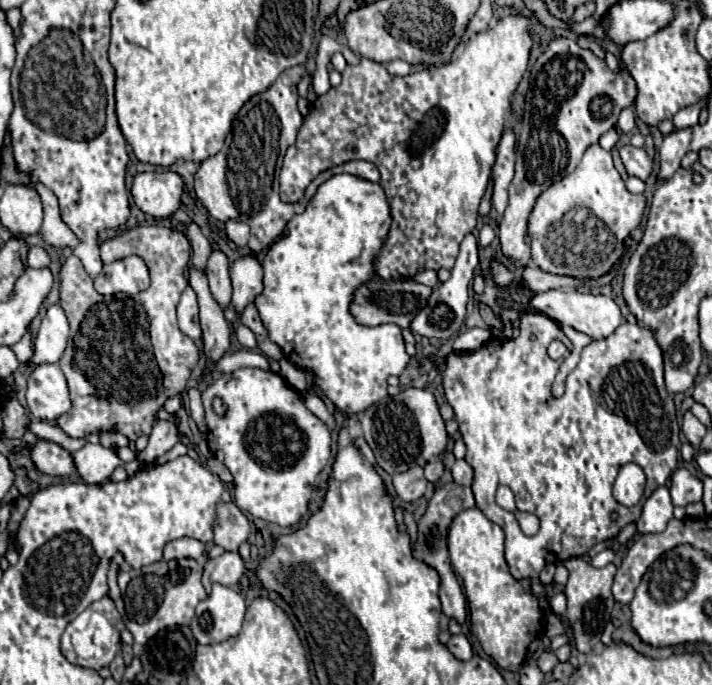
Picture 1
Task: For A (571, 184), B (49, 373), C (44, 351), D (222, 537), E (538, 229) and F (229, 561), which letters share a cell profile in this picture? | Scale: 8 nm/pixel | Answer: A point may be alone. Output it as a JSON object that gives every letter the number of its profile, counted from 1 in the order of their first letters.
{"A":1,"B":2,"C":3,"D":4,"E":1,"F":5}

